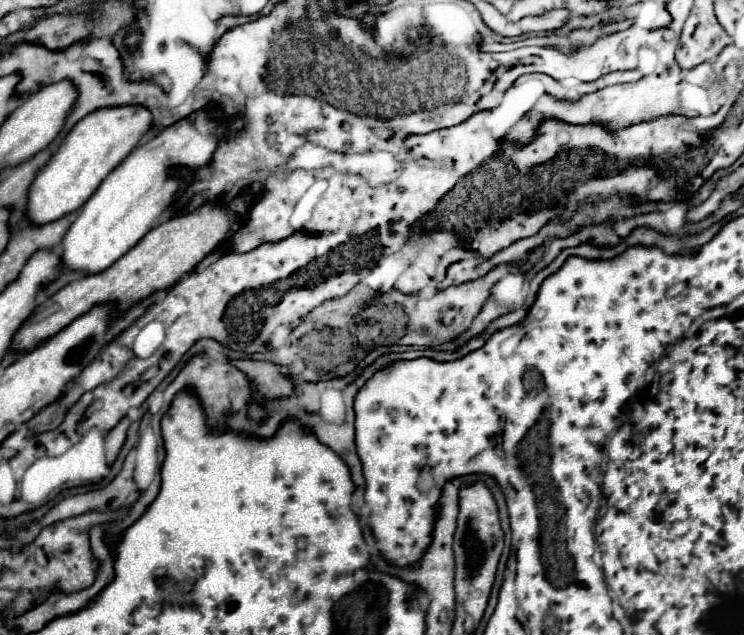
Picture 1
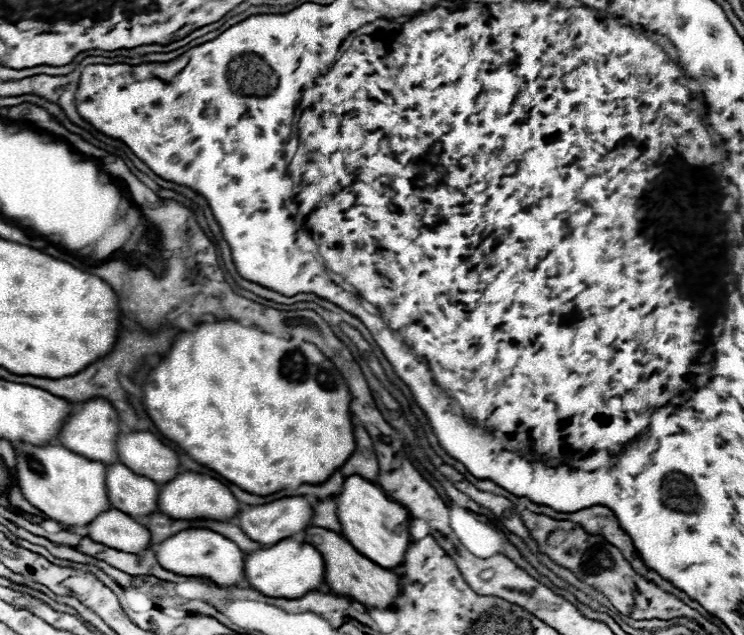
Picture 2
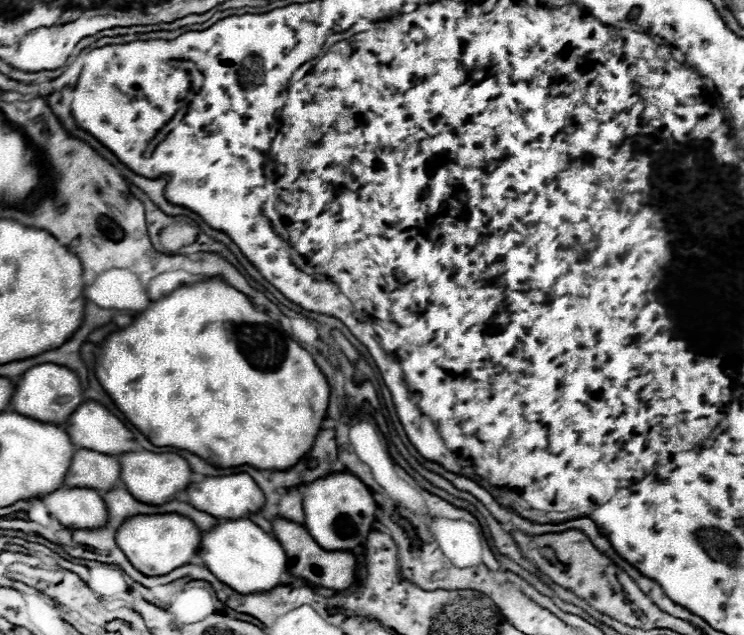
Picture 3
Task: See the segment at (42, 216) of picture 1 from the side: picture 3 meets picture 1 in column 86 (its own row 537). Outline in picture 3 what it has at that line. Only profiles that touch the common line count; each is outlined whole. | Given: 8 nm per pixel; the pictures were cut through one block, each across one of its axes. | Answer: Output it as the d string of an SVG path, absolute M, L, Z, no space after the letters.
M180 514L132 516L132 520L124 520L124 524L116 530L116 544L120 544L120 550L128 556L136 570L146 576L162 576L190 562L190 556L196 554L200 546L200 530L192 520Z

